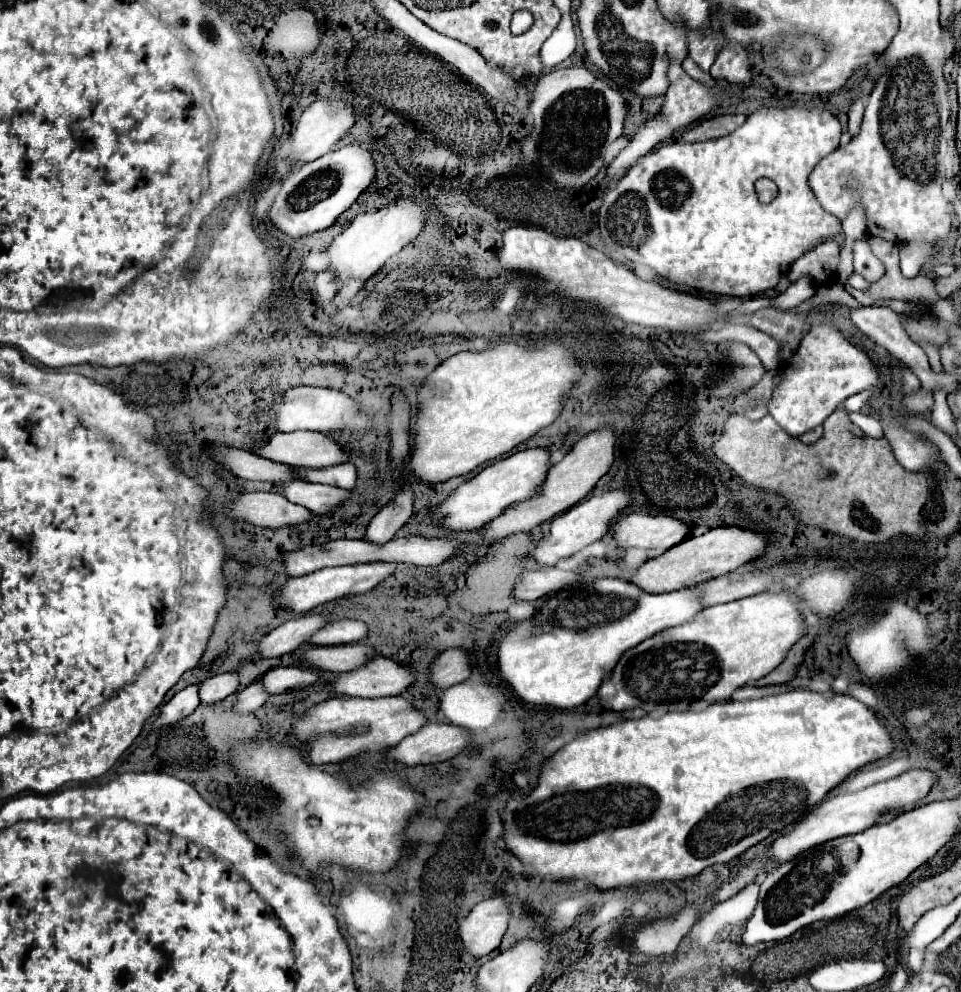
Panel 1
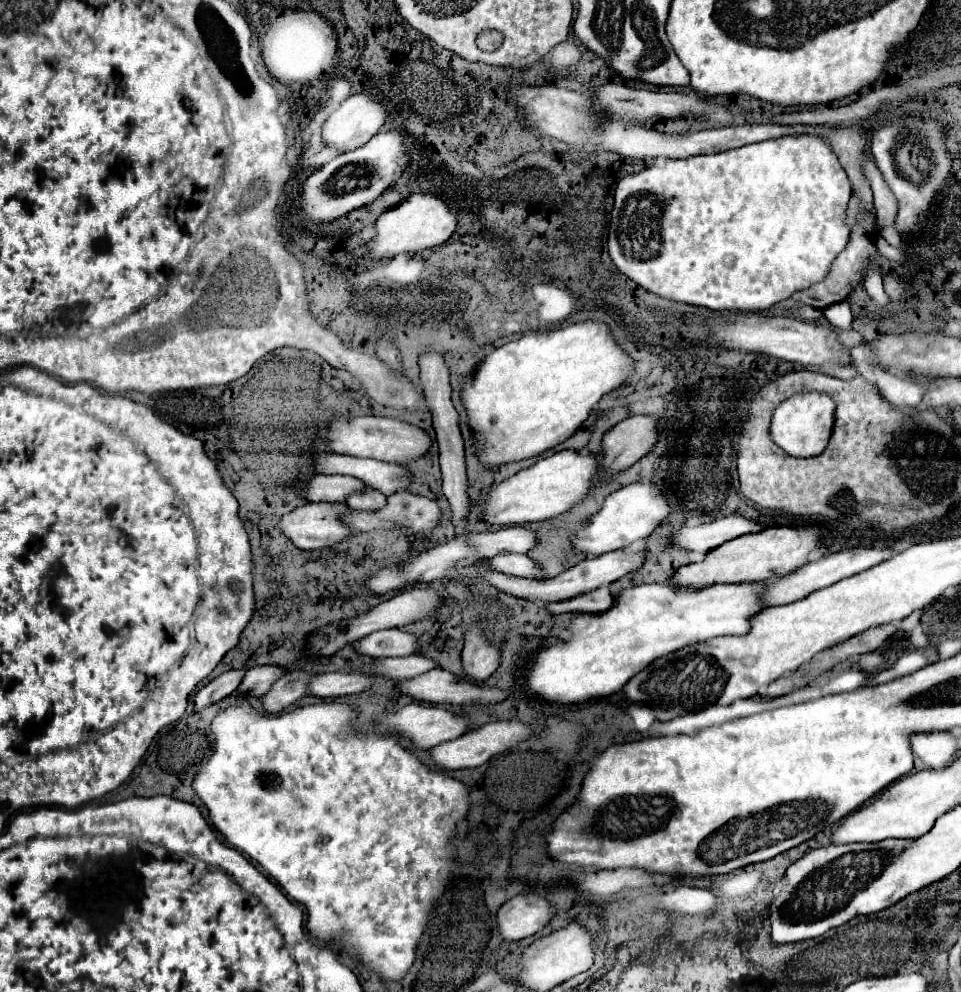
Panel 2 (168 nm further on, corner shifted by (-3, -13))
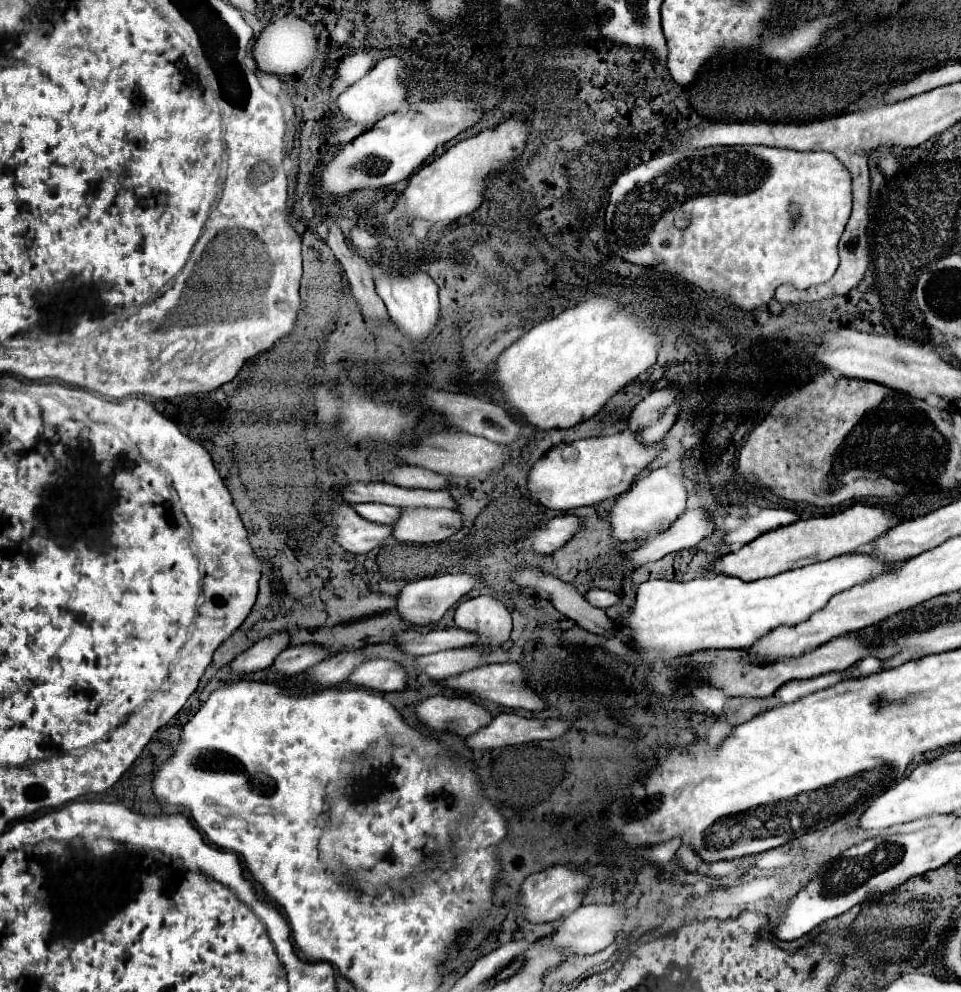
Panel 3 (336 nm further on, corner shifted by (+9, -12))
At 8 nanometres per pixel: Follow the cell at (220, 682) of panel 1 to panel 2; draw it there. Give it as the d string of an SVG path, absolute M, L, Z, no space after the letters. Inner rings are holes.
M280 667L248 669L238 691L250 693L250 695L256 695L256 691L258 691L258 697L262 697L262 695L266 695L266 691L270 691L270 687L272 687L272 683L276 683L276 679L284 677L284 673L288 673L288 671L280 671Z

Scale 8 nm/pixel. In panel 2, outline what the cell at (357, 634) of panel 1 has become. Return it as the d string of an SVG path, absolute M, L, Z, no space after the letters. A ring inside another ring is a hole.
M384 629L358 639L354 647L358 653L368 657L406 657L416 653L420 643L414 633L406 633L402 629Z

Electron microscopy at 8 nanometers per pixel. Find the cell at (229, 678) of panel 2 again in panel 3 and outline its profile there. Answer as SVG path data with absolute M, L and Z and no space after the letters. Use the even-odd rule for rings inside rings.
M272 634L272 638L264 638L264 642L256 642L256 646L248 648L244 654L234 658L228 664L228 670L238 676L264 670L286 648L288 648L288 634Z

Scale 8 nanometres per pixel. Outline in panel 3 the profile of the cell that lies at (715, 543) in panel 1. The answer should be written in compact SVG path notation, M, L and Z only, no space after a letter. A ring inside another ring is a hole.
M854 504L852 508L834 514L834 516L818 516L808 520L796 520L792 524L780 526L778 530L772 530L768 534L758 536L756 540L744 544L740 550L730 552L726 556L720 556L710 564L710 572L724 574L724 576L736 576L740 580L756 580L766 578L772 574L780 574L784 570L794 570L800 566L816 564L830 560L834 556L842 556L848 552L854 552L868 542L876 540L880 534L884 534L888 528L892 528L898 522L898 518L890 512L884 512L874 506Z

